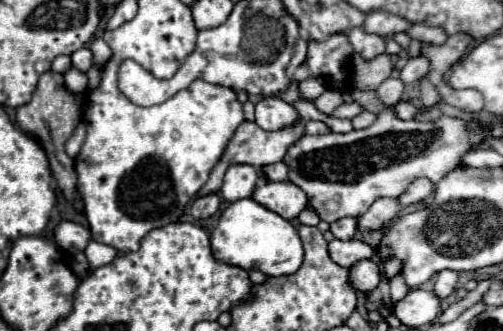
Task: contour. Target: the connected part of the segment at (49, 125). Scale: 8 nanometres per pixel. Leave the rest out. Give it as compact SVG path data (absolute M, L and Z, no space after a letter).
M47 71L41 75L39 79L39 85L35 89L35 95L31 99L31 103L23 105L17 109L17 123L19 127L35 137L41 147L45 149L47 153L47 159L49 159L49 169L51 169L51 175L55 177L59 189L63 191L63 195L67 197L67 201L71 201L75 205L77 211L81 211L79 207L79 195L75 191L75 167L73 167L73 159L69 157L67 159L67 153L63 149L65 141L69 139L71 131L77 127L77 123L81 121L81 113L79 113L79 107L77 107L77 99L79 95L73 95L65 89L65 83L63 83L63 75L61 73L53 73L53 71Z

